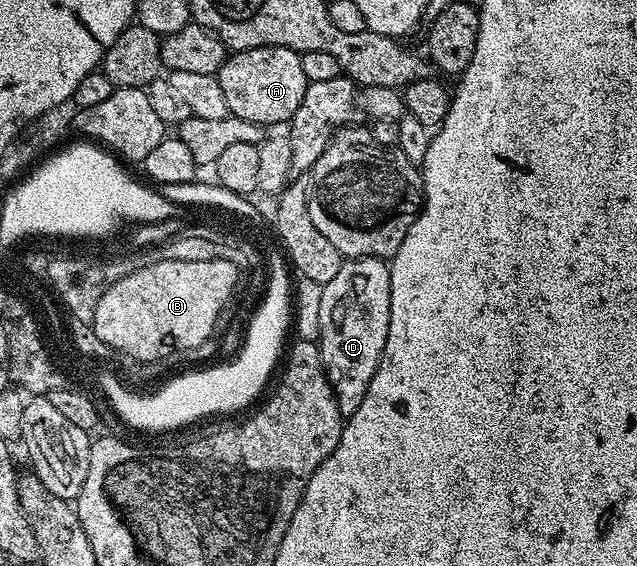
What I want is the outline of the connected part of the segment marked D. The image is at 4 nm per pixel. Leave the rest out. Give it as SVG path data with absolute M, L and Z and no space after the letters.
M349 258L341 261L338 276L323 283L320 321L320 359L336 394L340 413L358 412L370 380L386 348L390 328L390 272L383 258Z

